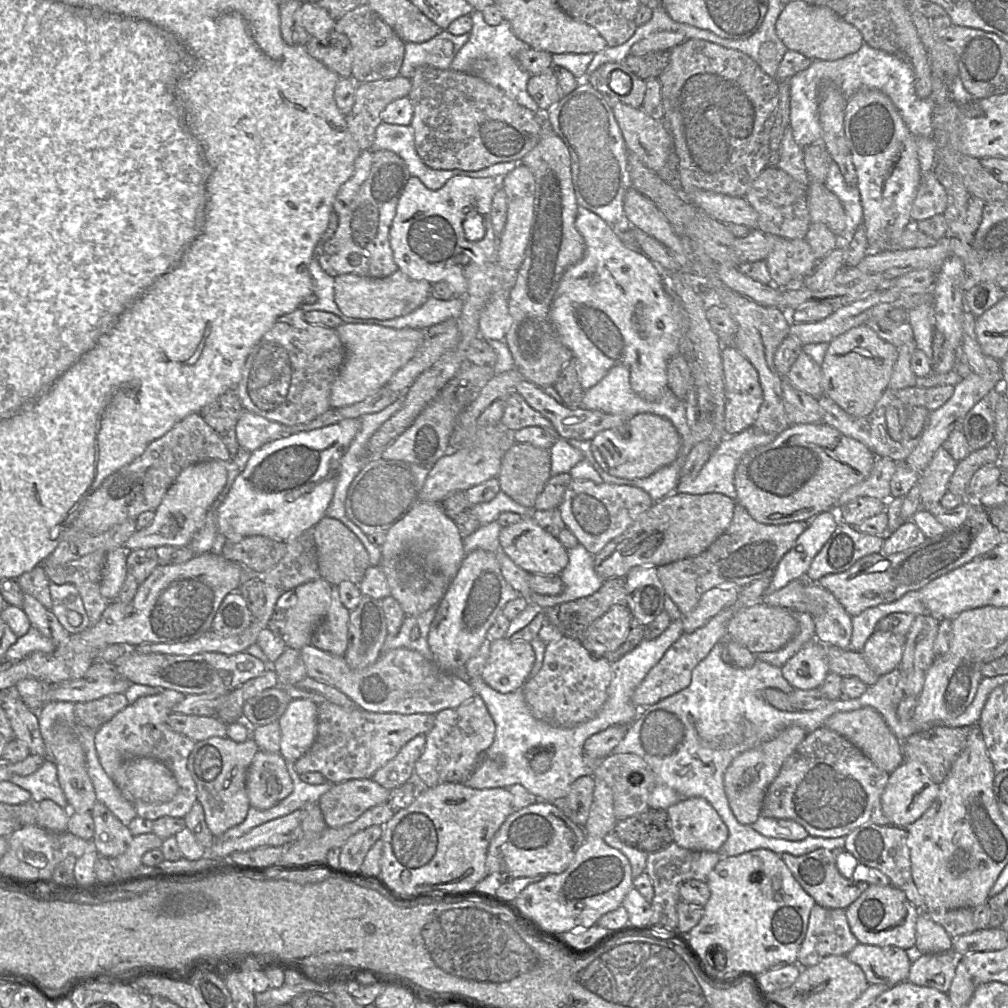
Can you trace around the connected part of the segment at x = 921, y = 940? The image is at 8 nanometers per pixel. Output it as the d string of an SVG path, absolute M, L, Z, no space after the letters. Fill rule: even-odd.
M920 911L916 921L916 947L923 954L952 952L951 936L931 920L925 911Z

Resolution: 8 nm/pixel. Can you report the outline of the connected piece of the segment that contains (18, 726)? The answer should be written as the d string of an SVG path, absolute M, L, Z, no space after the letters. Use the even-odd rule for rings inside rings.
M14 690L4 692L1 706L10 720L15 739L25 743L30 754L45 759L46 746L39 728L38 713L26 707Z

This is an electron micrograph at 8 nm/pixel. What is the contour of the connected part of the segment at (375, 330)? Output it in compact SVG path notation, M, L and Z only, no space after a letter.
M344 323L335 329L345 348L345 361L331 385L331 408L354 405L385 387L391 377L414 356L425 335L425 330L394 329L366 323Z

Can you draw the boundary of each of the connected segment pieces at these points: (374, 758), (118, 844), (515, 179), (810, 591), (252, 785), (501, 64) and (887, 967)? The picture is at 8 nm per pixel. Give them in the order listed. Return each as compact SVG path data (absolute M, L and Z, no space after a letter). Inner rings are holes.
M330 702L321 703L318 705L316 739L308 752L294 763L295 770L299 775L319 772L332 784L371 778L410 740L427 735L434 728L435 720L434 714L376 713L359 707L347 710Z
M99 801L95 802L91 816L94 823L91 849L110 860L123 854L133 839L128 827Z
M518 163L514 170L501 179L500 186L502 186L507 196L508 209L506 224L498 240L496 262L503 269L518 270L525 258L525 251L533 222L535 178L526 165Z
M807 576L799 579L803 580L808 597L814 598L823 605L822 614L813 616L815 625L815 639L825 645L848 649L852 636L852 616L845 611L834 595L821 587L818 582L809 580Z
M258 750L246 773L246 791L250 806L267 810L293 792L287 762L280 753Z
M474 10L470 15L472 29L469 32L469 39L454 56L449 69L468 73L471 61L474 59L487 59L493 65L494 75L488 79L484 79L485 81L499 88L509 98L515 100L518 104L528 108L534 113L544 113L539 109L538 105L527 91L527 83L532 75L524 70L518 62L518 54L528 49L529 46L514 34L508 21L503 20L496 26L490 26L484 21L482 12Z
M858 943L845 956L862 969L869 984L888 987L907 980L912 964L906 951L896 946Z

